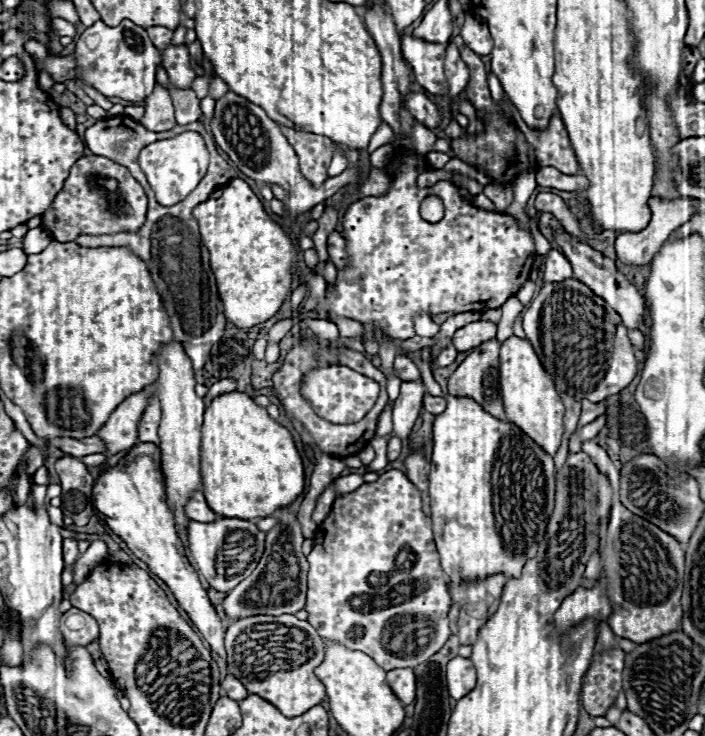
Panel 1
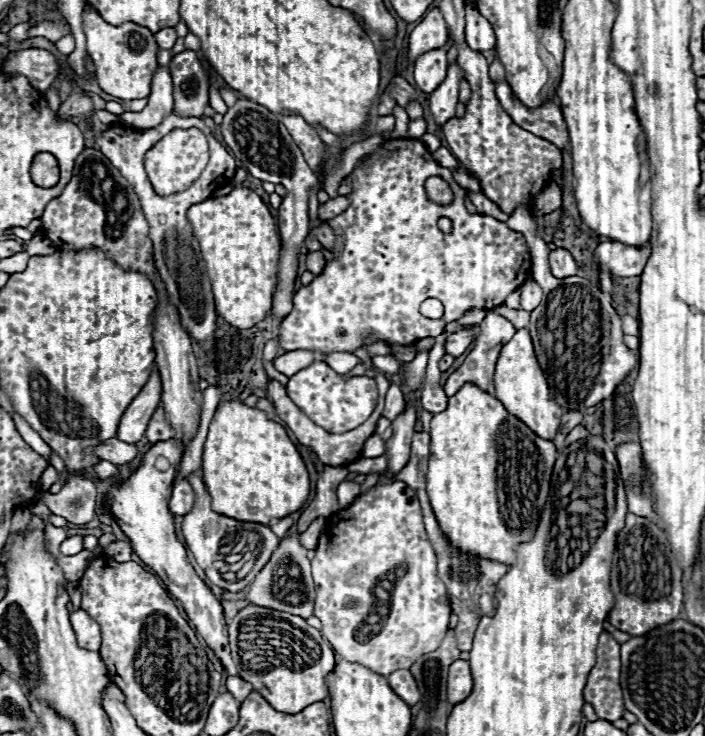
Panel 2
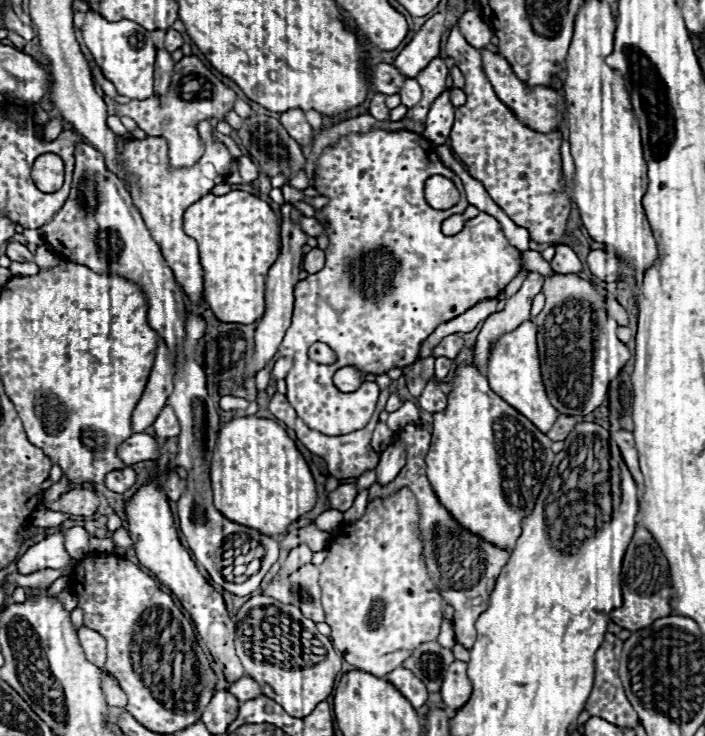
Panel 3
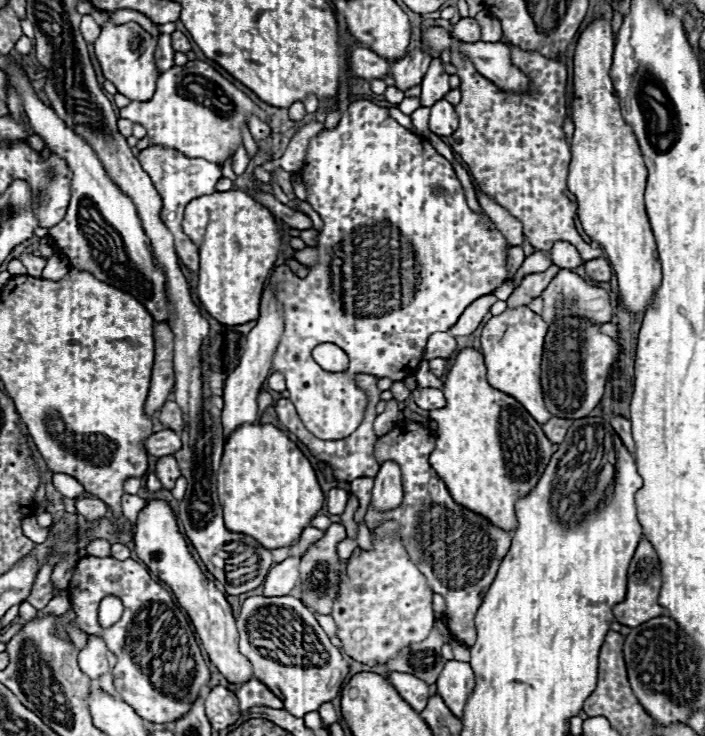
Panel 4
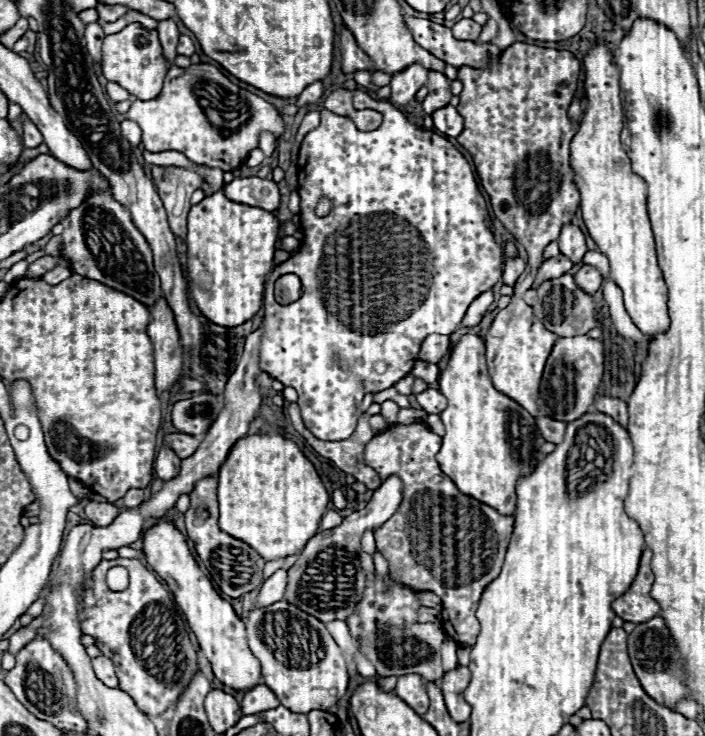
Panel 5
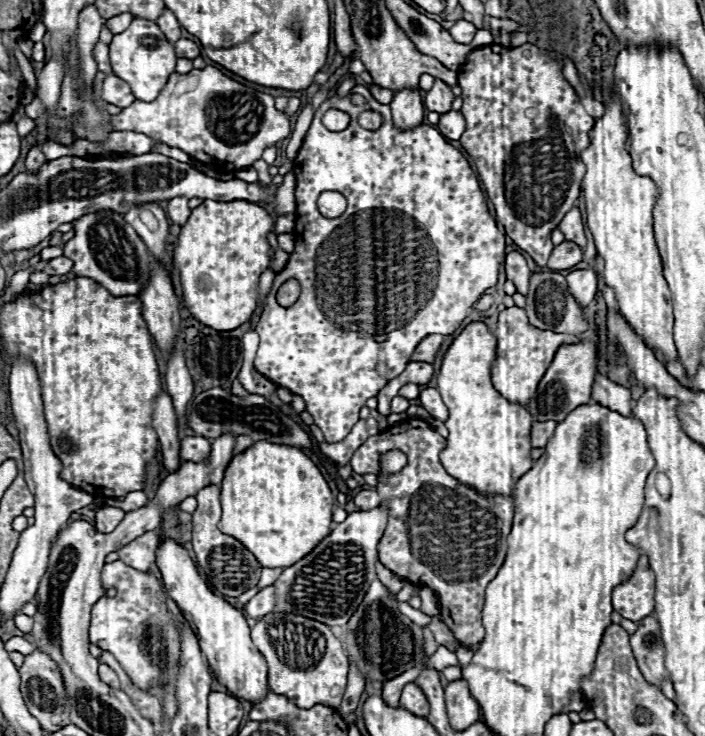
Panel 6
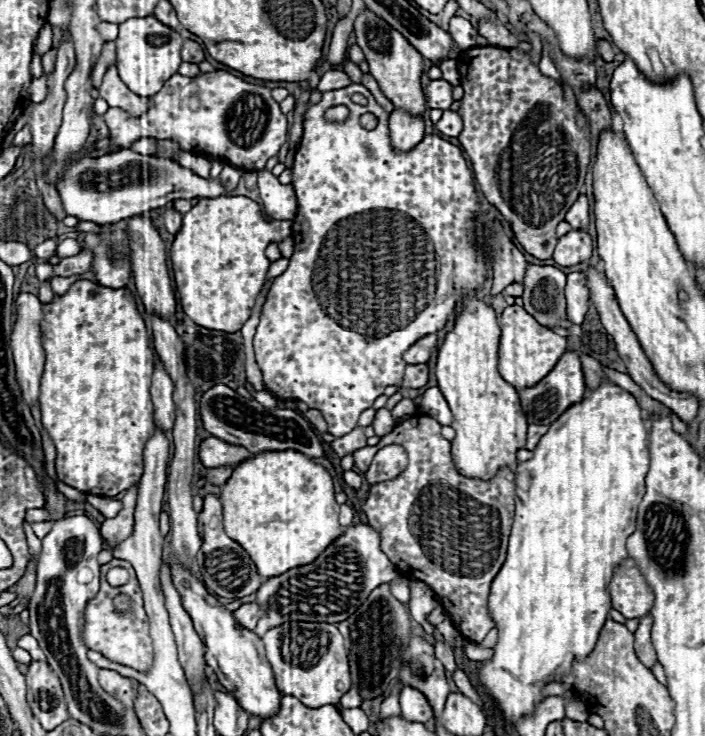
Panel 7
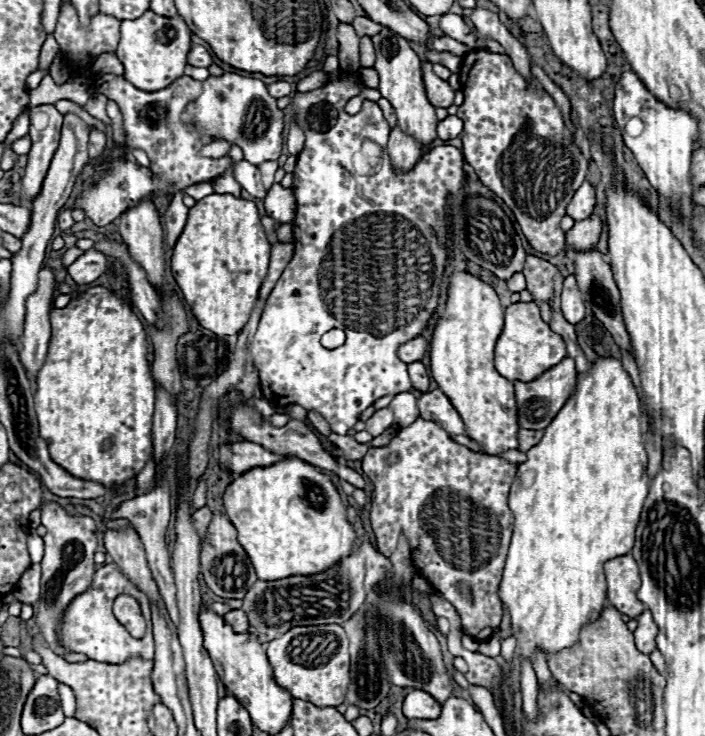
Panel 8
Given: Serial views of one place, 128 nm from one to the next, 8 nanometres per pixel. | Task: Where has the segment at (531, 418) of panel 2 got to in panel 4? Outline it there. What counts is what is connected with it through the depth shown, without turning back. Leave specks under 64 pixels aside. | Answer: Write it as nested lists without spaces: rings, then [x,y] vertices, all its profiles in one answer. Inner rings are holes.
[[[506,308],[500,316],[488,320],[482,330],[482,354],[488,366],[488,382],[496,390],[516,398],[534,418],[544,424],[552,414],[544,406],[540,388],[540,360],[544,348],[544,336],[548,334],[548,324],[534,314],[530,308]]]

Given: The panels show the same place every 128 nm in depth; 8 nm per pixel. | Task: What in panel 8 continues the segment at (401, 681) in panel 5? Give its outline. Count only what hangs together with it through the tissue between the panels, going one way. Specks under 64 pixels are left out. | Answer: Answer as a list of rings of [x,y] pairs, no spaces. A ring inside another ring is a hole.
[[[412,690],[406,698],[404,698],[404,716],[406,718],[424,718],[424,720],[434,720],[436,716],[440,716],[440,708],[442,704],[436,702],[432,696],[428,696],[428,692],[420,692],[420,690]]]

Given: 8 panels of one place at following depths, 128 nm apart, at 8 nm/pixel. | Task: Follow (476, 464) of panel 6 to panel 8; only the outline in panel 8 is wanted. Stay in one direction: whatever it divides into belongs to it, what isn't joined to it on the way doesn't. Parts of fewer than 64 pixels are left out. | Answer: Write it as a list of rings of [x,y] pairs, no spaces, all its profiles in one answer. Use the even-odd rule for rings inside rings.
[[[456,270],[450,274],[448,298],[432,332],[430,370],[440,390],[450,398],[466,424],[466,434],[484,446],[486,454],[518,448],[518,414],[514,386],[494,368],[494,344],[504,326],[504,310],[496,290],[478,276]]]

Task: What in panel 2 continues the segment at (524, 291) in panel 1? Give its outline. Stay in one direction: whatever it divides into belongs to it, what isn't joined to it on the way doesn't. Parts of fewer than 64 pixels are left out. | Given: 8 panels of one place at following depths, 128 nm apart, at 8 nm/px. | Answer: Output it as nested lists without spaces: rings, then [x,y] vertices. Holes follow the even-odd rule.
[[[528,282],[520,290],[522,290],[522,302],[520,302],[522,310],[532,312],[540,304],[540,300],[542,300],[542,288],[536,282]]]

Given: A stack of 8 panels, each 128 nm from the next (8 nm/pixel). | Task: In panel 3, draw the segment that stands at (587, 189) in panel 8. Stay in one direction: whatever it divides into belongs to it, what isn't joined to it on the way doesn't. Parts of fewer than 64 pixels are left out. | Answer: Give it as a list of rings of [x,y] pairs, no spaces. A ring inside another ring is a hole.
[[[556,246],[556,256],[550,262],[552,270],[558,274],[578,274],[582,270],[582,262],[578,260],[576,252],[570,246]]]

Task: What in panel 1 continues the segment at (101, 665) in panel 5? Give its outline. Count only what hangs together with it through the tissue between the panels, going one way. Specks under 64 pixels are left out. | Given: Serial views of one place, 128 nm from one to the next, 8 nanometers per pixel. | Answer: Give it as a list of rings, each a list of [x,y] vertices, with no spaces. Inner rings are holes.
[[[70,608],[62,614],[60,630],[72,646],[88,646],[98,638],[96,620],[78,608]]]

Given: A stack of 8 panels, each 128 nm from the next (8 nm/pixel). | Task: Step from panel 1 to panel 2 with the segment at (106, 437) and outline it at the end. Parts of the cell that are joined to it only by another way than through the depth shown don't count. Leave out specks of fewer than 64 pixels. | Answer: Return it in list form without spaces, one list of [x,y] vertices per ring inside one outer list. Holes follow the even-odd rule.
[[[154,366],[150,380],[146,382],[142,392],[126,408],[126,412],[120,420],[118,438],[124,442],[130,442],[130,444],[138,442],[148,428],[148,420],[152,418],[152,414],[160,406],[160,398],[162,398],[162,380],[160,380],[158,368]]]

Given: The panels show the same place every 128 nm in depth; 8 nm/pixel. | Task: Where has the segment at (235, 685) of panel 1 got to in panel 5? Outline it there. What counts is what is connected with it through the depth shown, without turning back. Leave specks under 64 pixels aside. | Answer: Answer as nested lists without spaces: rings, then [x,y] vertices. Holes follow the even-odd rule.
[[[258,684],[252,690],[248,690],[244,694],[244,700],[242,700],[242,712],[244,714],[258,714],[258,712],[278,708],[278,706],[280,706],[280,700],[264,684]]]

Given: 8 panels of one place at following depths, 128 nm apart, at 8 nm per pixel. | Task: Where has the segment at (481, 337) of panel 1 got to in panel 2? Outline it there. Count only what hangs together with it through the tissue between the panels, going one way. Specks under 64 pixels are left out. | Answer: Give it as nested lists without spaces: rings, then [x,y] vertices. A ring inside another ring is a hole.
[[[472,326],[472,328],[474,328],[474,330],[466,328],[466,330],[462,330],[462,332],[450,334],[448,340],[446,340],[446,344],[444,344],[446,354],[450,354],[450,356],[460,356],[460,354],[470,346],[470,342],[478,336],[478,332],[480,332],[478,326]]]

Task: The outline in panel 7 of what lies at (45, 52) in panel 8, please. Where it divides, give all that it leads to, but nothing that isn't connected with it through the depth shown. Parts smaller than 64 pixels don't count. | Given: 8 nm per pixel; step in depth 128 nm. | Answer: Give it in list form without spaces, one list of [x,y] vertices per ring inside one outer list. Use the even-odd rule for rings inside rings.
[[[46,24],[46,26],[40,30],[40,34],[38,34],[38,40],[36,40],[36,44],[34,44],[34,52],[36,52],[38,56],[42,56],[42,54],[48,52],[50,48],[52,48],[52,26]]]

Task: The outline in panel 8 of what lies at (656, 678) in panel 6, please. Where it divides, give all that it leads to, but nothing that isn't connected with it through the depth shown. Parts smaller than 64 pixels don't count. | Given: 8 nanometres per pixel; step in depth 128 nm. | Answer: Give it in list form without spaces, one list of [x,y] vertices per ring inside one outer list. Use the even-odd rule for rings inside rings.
[[[644,610],[638,616],[638,628],[634,632],[634,638],[636,638],[638,650],[644,654],[650,654],[656,648],[656,624],[648,610]]]

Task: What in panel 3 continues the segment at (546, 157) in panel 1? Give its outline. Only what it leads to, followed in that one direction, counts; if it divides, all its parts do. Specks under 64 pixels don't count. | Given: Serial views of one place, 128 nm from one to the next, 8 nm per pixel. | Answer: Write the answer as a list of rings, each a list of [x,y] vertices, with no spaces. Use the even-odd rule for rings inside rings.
[[[480,48],[480,56],[482,56],[482,68],[488,76],[488,80],[492,82],[494,86],[494,92],[498,94],[498,98],[510,106],[516,116],[530,128],[538,130],[538,132],[552,132],[552,130],[558,130],[560,126],[560,120],[562,120],[562,114],[564,114],[564,104],[562,104],[562,98],[558,92],[554,92],[552,88],[528,88],[528,84],[524,84],[514,72],[512,72],[512,66],[508,64],[508,60],[504,60],[504,56],[496,54],[496,52],[490,52],[486,48]]]

